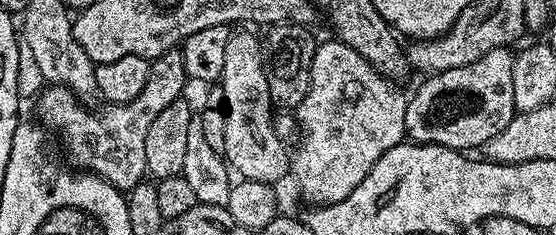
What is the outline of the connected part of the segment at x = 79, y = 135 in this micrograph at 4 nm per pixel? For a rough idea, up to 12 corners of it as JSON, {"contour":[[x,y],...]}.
{"contour":[[180,48],[150,62],[129,104],[93,112],[61,85],[36,98],[68,164],[127,193],[147,130],[180,100]]}

